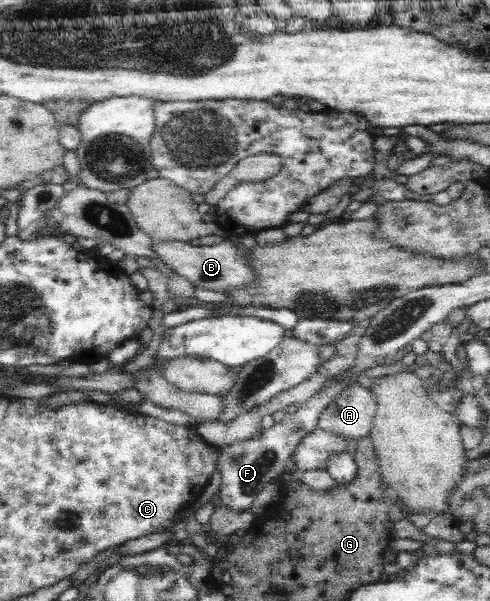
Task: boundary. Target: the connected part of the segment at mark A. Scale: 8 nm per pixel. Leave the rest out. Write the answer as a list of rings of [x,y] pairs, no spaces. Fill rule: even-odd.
[[[351,384],[319,413],[316,426],[343,440],[368,436],[377,400],[365,387]]]

